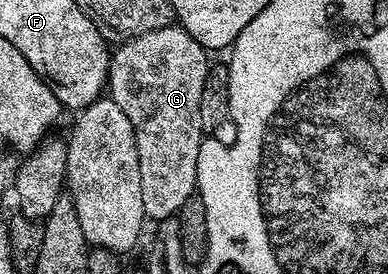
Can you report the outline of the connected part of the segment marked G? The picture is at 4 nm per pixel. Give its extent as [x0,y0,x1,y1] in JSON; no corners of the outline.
[107,24,211,220]

